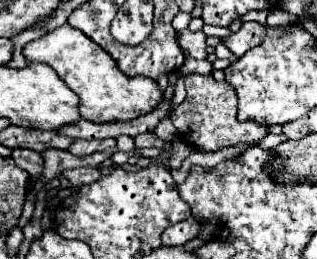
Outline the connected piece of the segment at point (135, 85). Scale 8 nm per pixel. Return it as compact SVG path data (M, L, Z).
M71 26L55 28L53 32L45 34L39 40L29 42L23 48L23 56L29 62L43 62L49 64L57 76L81 98L79 112L83 120L107 124L107 122L121 122L133 120L147 112L151 112L161 100L163 92L159 84L147 76L127 76L117 68L117 62L95 42L91 42L81 30Z

